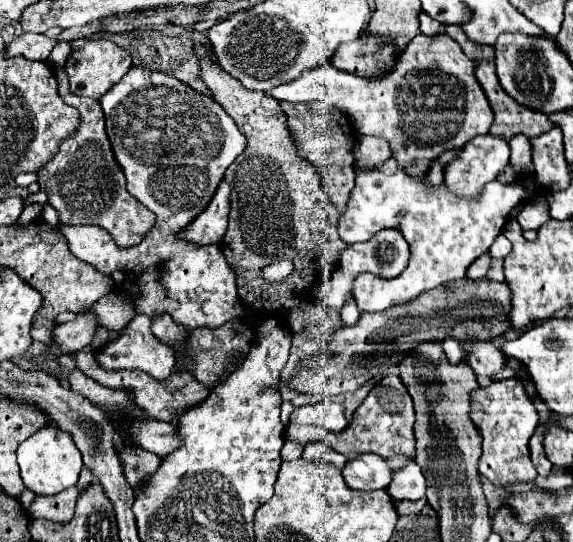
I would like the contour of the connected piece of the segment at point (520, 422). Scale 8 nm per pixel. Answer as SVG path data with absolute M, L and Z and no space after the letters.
M517 378L479 386L477 392L473 392L471 420L483 438L483 456L479 460L481 476L489 478L499 488L515 480L535 480L537 470L529 458L529 440L535 432L539 416L533 408L533 400L527 396L523 384Z

